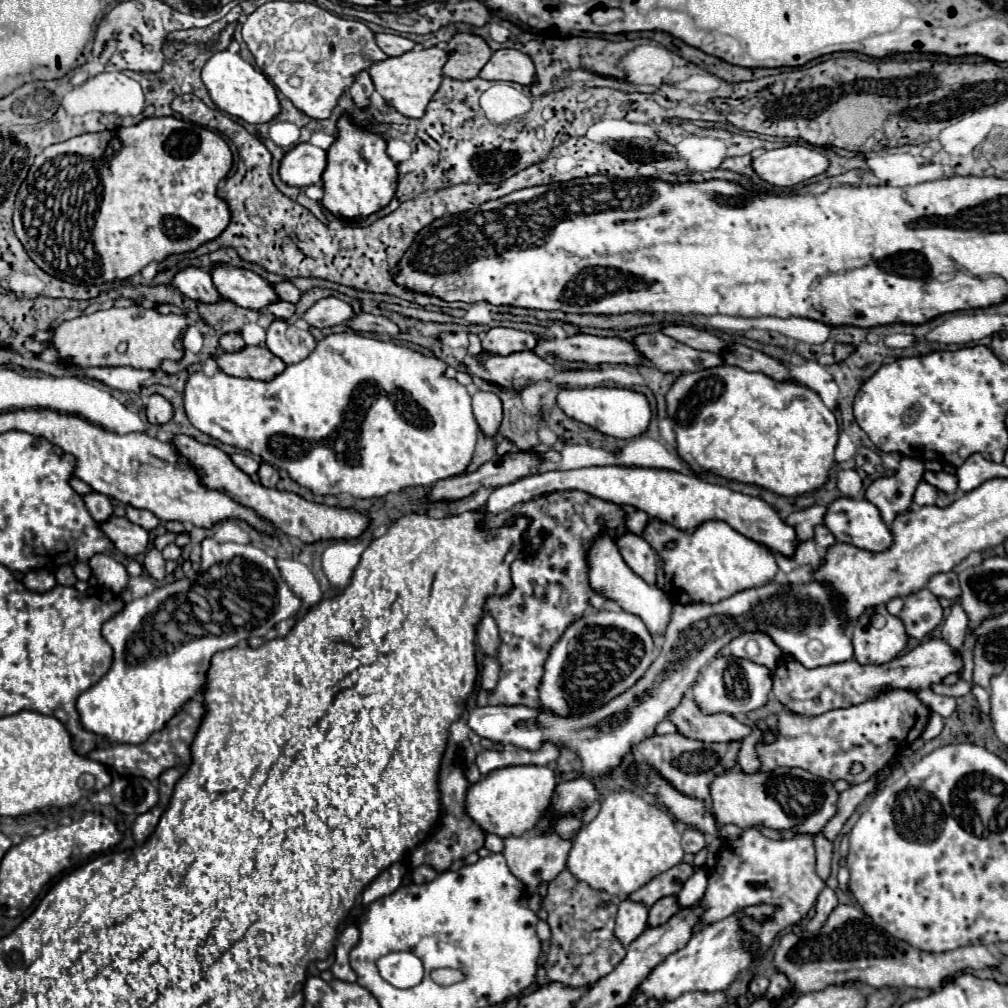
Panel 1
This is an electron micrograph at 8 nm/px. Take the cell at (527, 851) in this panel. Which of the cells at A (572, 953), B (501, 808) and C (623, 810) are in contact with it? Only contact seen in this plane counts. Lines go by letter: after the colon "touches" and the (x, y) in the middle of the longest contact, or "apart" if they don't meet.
A: touches (557, 875)
B: touches (519, 835)
C: touches (567, 854)

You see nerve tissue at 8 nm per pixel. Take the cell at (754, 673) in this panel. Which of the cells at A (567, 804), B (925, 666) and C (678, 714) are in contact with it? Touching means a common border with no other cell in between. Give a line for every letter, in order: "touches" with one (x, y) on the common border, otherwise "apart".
A: touches (702, 670)
B: touches (772, 684)
C: touches (710, 713)

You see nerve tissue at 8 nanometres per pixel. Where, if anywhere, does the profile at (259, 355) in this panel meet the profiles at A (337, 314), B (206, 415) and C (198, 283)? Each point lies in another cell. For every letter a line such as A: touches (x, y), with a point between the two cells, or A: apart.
A: apart
B: touches (252, 378)
C: apart

